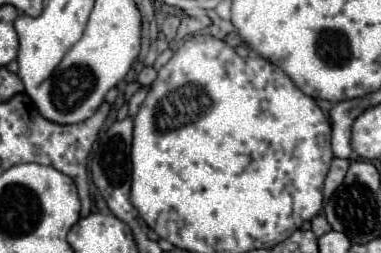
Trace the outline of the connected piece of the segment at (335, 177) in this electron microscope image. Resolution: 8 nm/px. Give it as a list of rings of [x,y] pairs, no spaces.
[[[334,158],[332,160],[332,166],[330,166],[330,172],[326,176],[326,184],[324,184],[324,198],[330,198],[330,194],[342,184],[346,172],[348,172],[348,166],[350,162],[344,160],[344,158]]]

